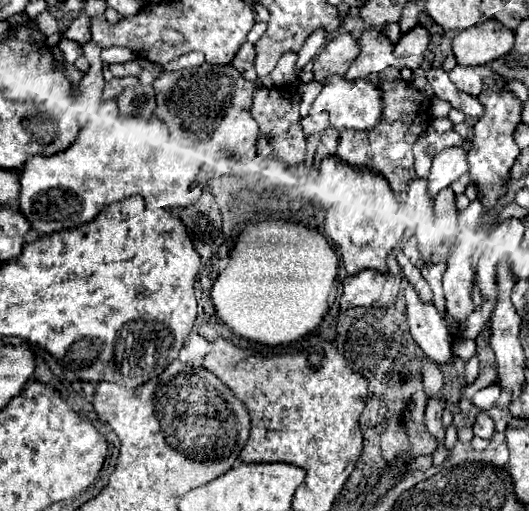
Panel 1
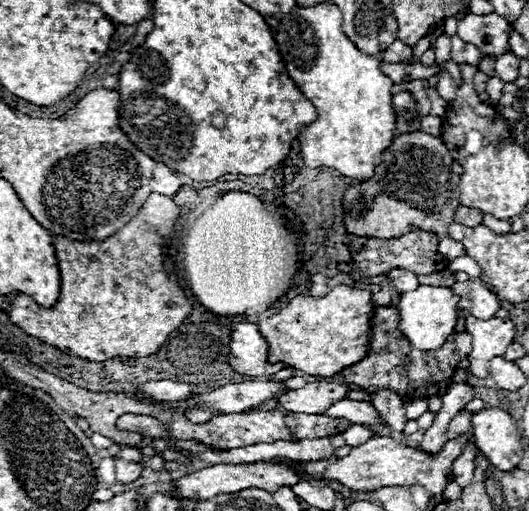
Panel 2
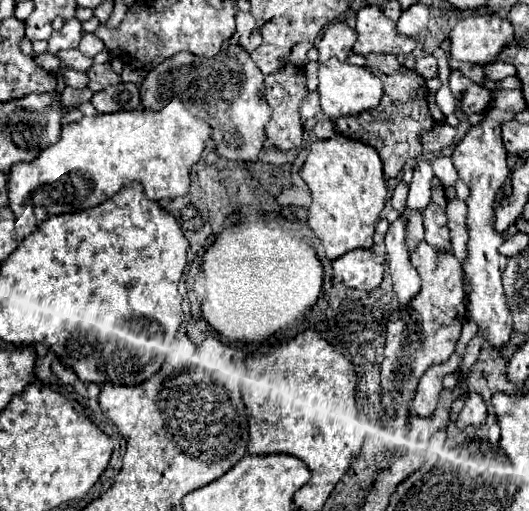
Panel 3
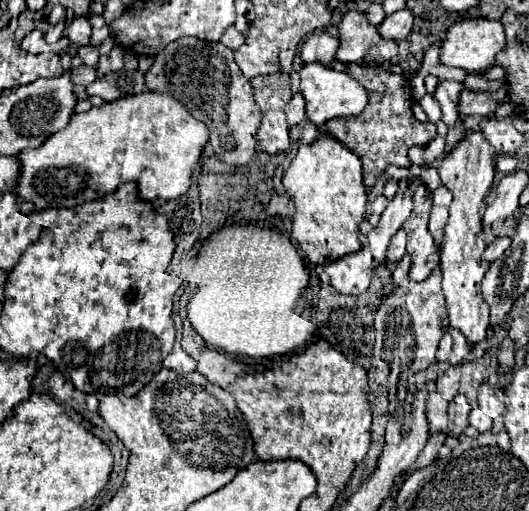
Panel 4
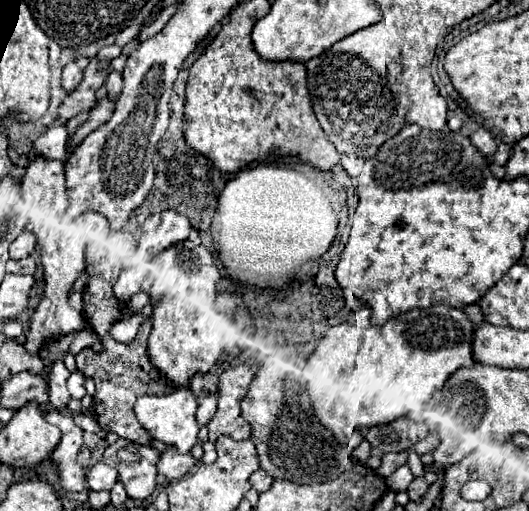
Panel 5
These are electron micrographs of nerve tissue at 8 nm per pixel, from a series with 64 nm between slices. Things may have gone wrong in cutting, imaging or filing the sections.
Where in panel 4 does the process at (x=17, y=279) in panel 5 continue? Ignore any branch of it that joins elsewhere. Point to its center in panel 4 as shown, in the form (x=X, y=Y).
(x=509, y=190)

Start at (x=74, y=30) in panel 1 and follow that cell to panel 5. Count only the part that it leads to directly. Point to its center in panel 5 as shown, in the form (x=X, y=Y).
(x=416, y=490)

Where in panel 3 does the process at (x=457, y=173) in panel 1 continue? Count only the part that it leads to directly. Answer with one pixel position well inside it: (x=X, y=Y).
(x=420, y=190)

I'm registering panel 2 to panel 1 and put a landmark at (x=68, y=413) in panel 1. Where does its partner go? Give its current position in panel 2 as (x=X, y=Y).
(x=84, y=63)

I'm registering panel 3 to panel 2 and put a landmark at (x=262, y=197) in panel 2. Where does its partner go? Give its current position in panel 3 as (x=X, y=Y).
(x=207, y=247)

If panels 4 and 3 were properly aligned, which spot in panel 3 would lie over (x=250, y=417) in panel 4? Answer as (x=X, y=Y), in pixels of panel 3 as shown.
(x=250, y=409)

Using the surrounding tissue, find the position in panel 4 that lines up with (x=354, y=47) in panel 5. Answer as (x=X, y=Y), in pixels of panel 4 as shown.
(x=211, y=479)

